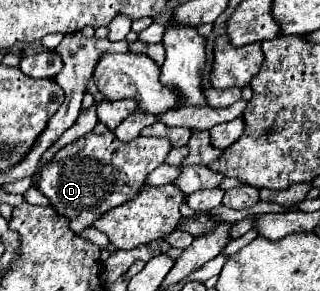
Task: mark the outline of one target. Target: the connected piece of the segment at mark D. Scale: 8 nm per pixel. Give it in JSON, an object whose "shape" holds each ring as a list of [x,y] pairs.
{"shape":[[[107,131],[103,135],[95,135],[95,133],[87,133],[81,139],[81,149],[79,149],[79,139],[69,143],[67,147],[63,147],[55,159],[43,167],[41,177],[39,177],[39,191],[49,199],[49,203],[57,209],[57,213],[65,215],[71,219],[71,229],[81,235],[81,231],[85,231],[87,227],[93,227],[93,221],[97,221],[97,217],[101,217],[103,213],[107,213],[113,207],[119,207],[127,201],[131,201],[133,197],[137,197],[139,189],[145,185],[145,177],[163,163],[163,159],[167,157],[171,149],[171,143],[159,137],[135,137],[133,141],[117,141],[117,137]]]}

